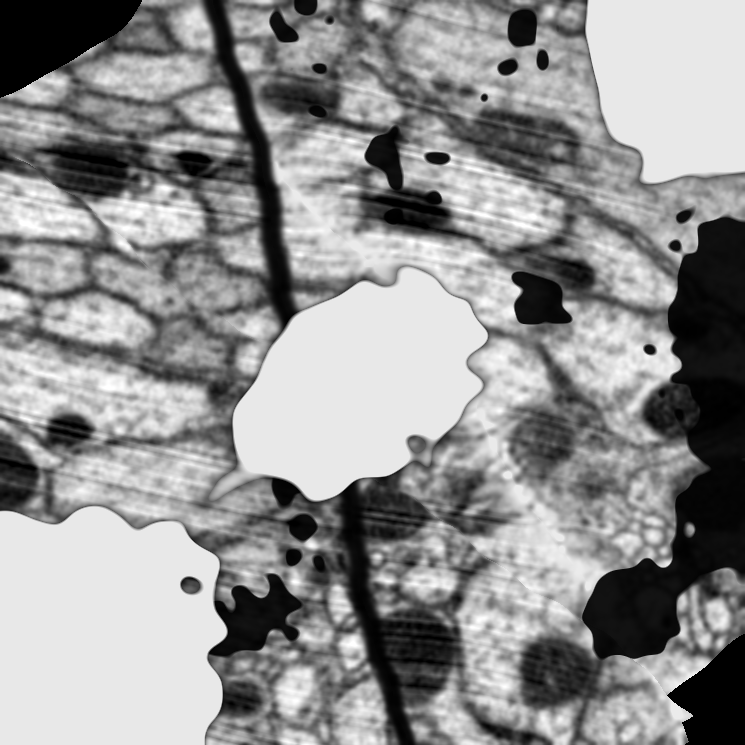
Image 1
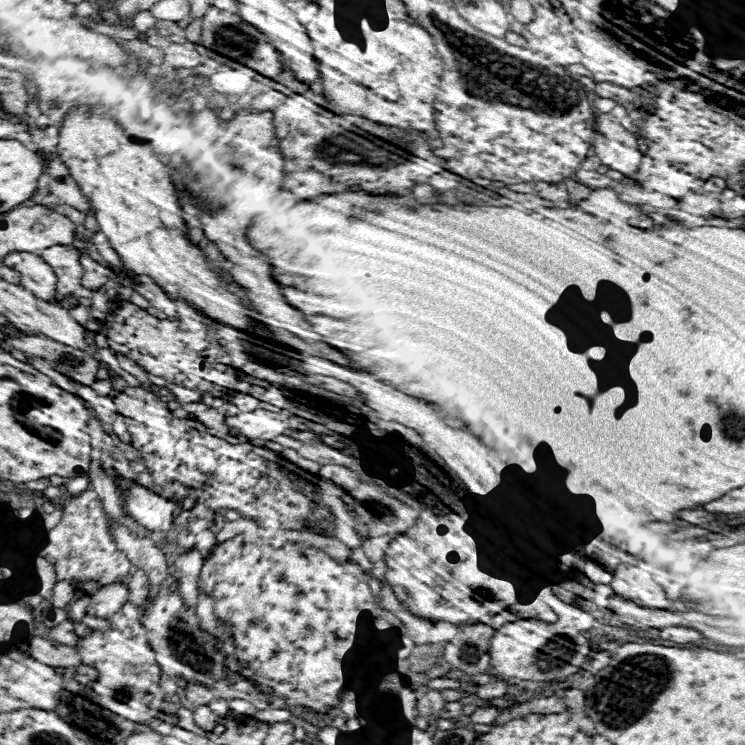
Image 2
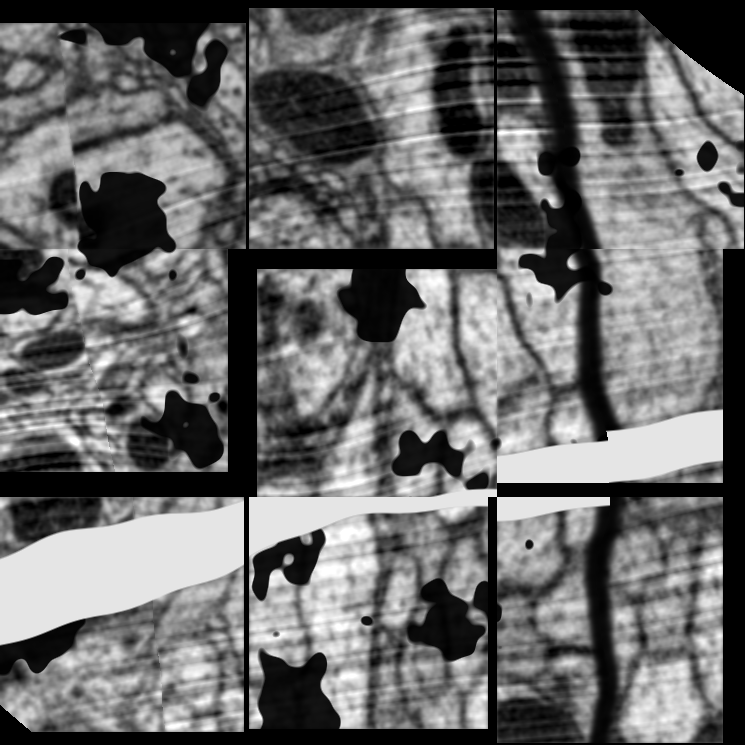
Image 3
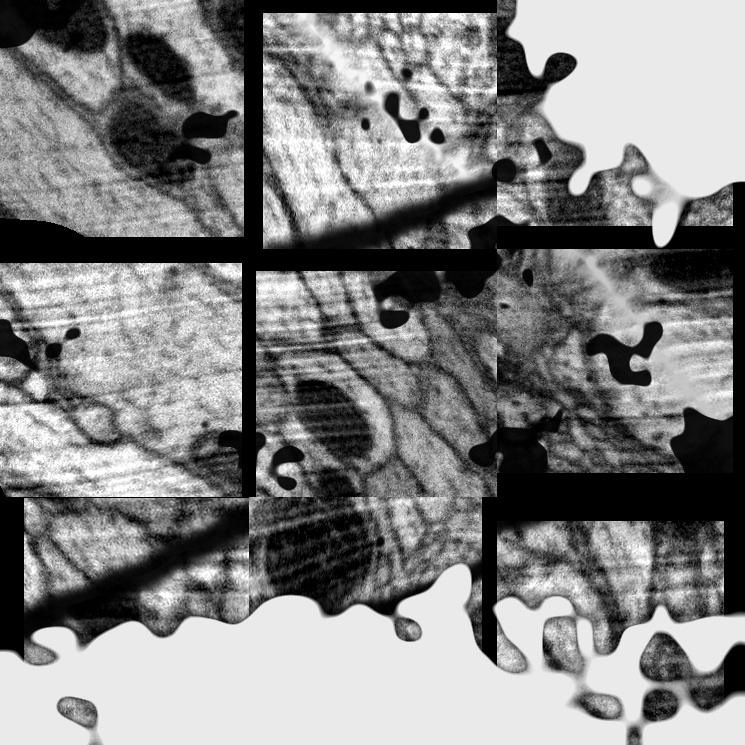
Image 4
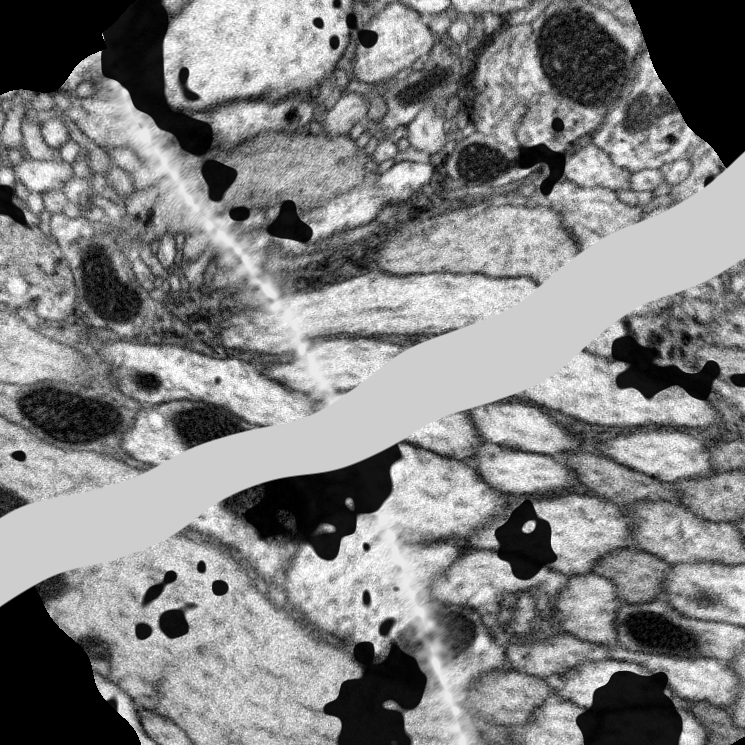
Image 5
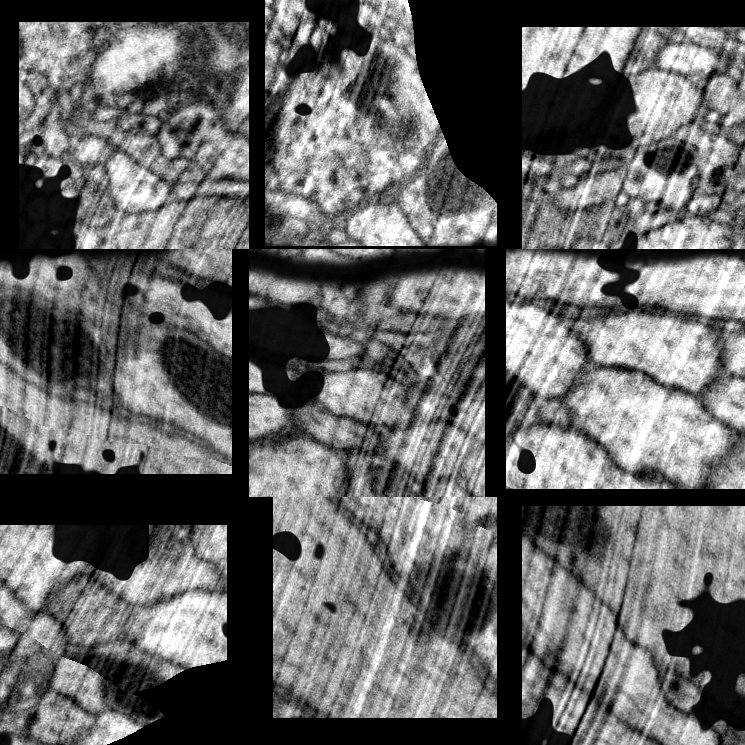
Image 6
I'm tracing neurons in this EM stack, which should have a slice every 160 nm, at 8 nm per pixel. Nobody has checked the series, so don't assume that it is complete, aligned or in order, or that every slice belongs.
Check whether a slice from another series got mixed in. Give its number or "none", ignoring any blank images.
2

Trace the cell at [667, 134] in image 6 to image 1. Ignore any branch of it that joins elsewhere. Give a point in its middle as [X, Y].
[361, 715]

